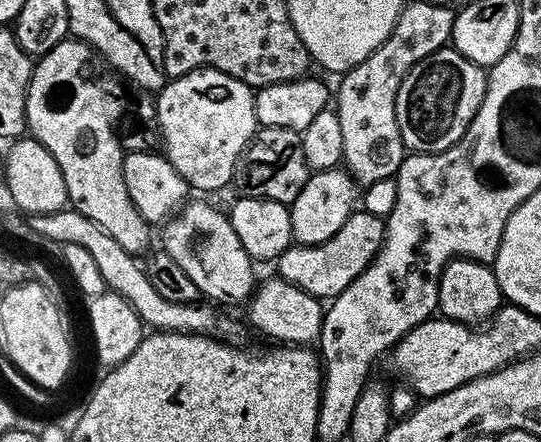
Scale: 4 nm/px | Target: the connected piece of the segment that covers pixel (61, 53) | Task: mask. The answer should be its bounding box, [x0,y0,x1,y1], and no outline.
[26,40,152,256]

